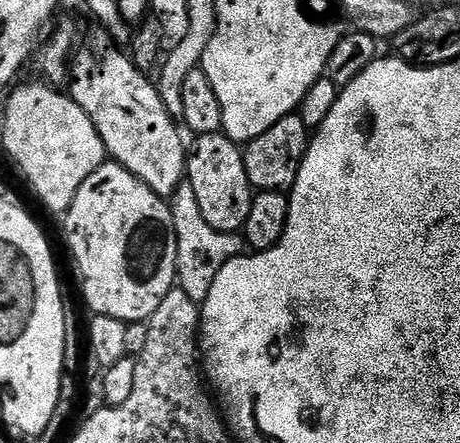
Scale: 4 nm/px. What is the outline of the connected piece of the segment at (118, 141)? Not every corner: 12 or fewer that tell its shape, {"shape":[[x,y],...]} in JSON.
{"shape":[[104,29],[74,54],[69,96],[110,160],[157,196],[189,153],[156,82]]}

